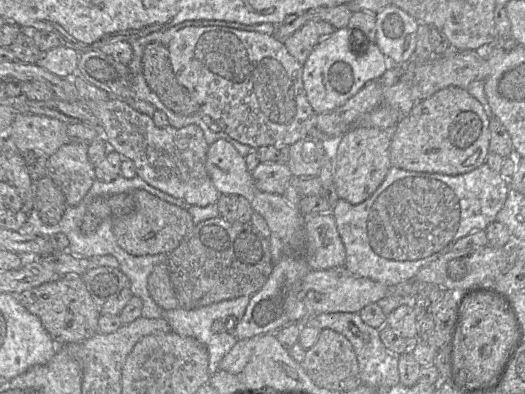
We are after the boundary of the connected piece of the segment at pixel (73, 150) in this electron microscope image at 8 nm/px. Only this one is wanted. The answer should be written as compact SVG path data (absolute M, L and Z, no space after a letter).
M70 142L61 146L47 160L47 175L63 192L68 206L80 204L96 180L88 158L89 144Z

